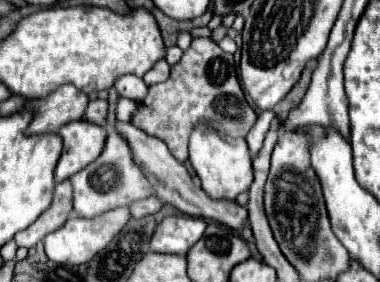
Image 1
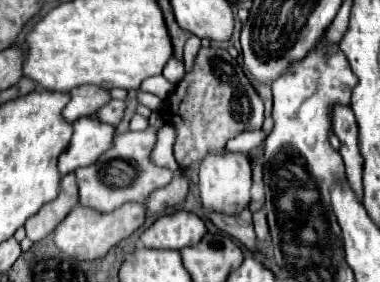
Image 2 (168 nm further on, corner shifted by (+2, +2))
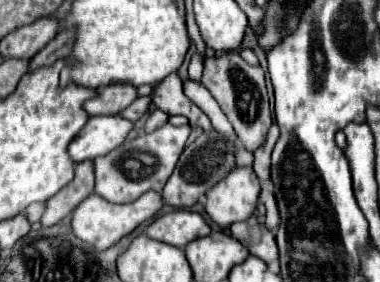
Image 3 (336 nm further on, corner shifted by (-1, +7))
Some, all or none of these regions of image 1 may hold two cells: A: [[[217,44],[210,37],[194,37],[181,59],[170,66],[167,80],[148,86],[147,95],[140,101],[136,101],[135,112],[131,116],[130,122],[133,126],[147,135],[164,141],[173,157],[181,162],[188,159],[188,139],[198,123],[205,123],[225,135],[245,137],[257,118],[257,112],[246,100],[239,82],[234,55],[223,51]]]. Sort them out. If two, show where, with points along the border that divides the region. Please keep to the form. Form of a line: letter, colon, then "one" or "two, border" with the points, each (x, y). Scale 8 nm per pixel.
A: one

